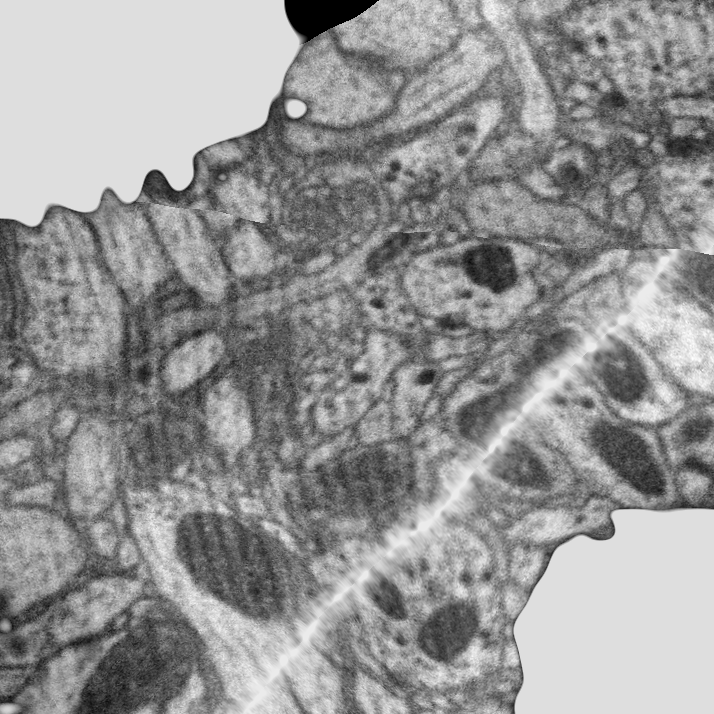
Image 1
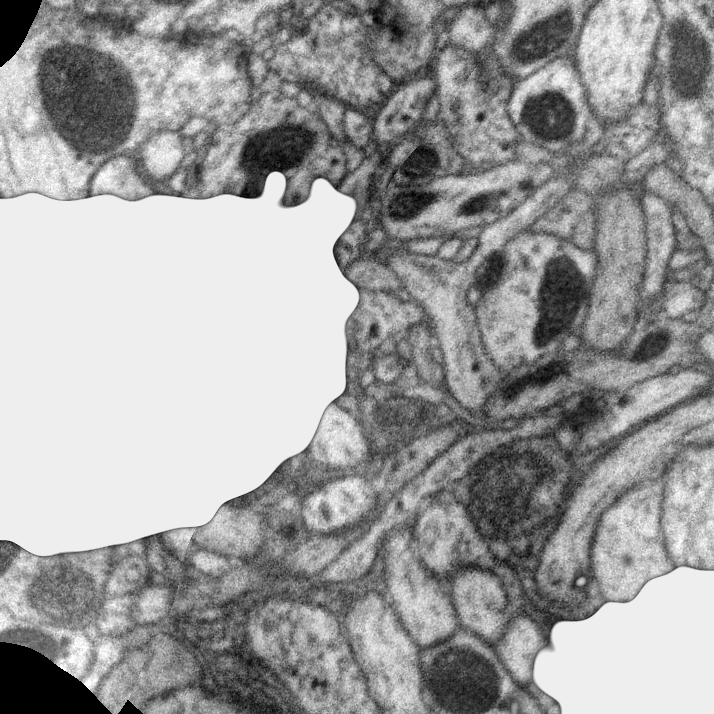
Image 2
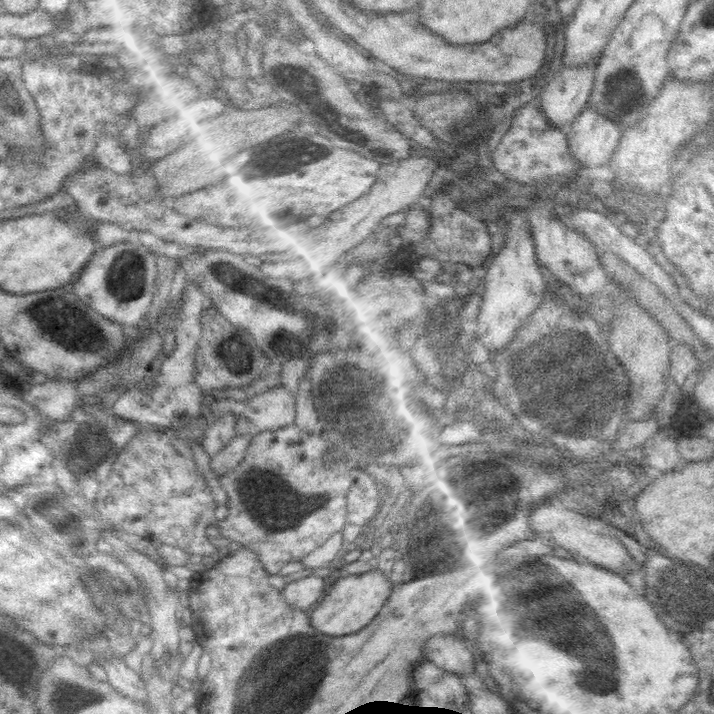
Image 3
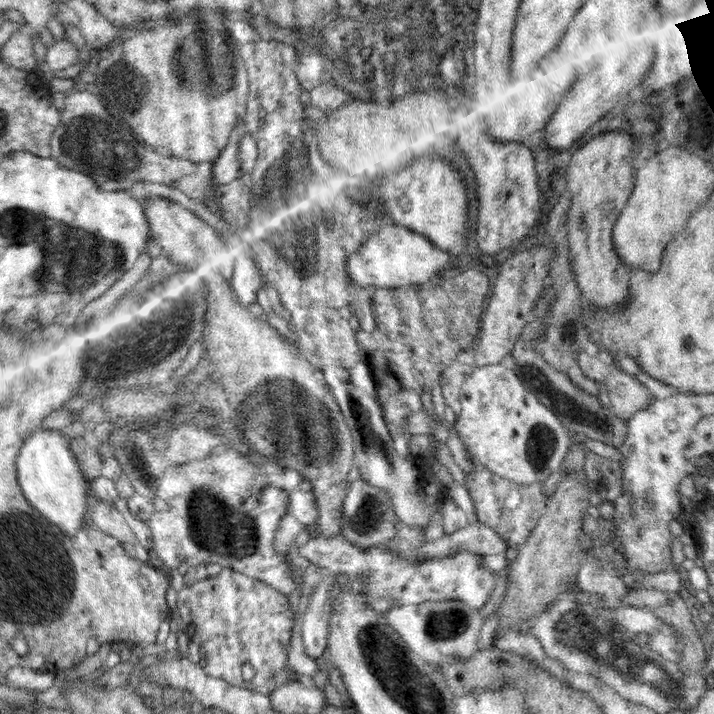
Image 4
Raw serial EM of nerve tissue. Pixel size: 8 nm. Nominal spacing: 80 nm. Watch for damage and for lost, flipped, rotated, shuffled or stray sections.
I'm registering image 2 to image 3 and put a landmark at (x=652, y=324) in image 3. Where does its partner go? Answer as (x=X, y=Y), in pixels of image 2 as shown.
(x=261, y=559)

